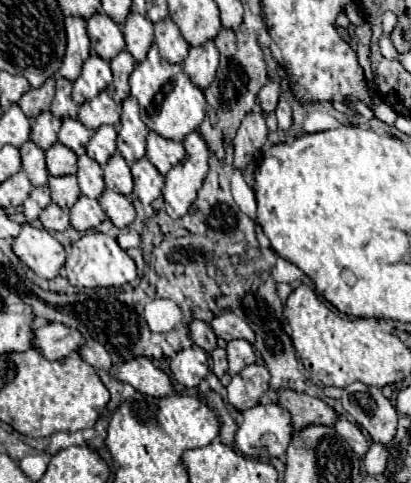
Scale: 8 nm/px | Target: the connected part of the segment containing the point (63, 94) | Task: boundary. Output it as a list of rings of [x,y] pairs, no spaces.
[[[57,74],[55,82],[57,82],[57,92],[55,92],[55,98],[51,102],[51,112],[57,118],[77,116],[77,104],[71,98],[71,80]]]

